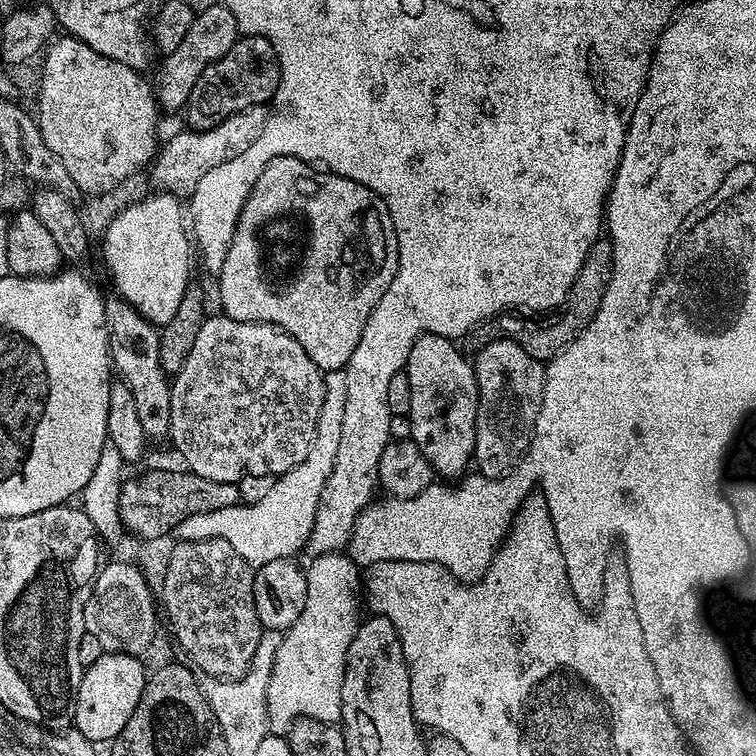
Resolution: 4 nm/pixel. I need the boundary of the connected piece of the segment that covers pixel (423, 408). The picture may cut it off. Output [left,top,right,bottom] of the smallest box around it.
[406,332,480,478]

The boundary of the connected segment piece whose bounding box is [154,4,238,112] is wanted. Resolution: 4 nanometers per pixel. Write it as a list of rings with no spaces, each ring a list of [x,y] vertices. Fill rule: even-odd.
[[[219,4],[199,9],[193,15],[192,25],[186,33],[186,38],[182,38],[182,43],[173,52],[169,52],[163,57],[164,65],[161,66],[156,80],[154,79],[154,96],[159,107],[161,109],[169,108],[172,112],[176,112],[180,108],[181,111],[187,105],[190,90],[194,90],[198,78],[202,78],[202,70],[206,70],[206,66],[213,64],[218,58],[222,58],[222,54],[226,54],[226,50],[230,50],[230,46],[234,46],[237,38],[238,29],[234,22],[234,14],[230,14],[228,8],[223,8]]]

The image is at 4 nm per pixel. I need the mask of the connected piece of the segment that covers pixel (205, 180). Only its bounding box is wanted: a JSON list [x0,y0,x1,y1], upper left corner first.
[186,108,294,274]

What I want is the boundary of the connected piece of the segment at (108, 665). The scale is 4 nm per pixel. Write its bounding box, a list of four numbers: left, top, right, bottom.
[75,651,146,745]

